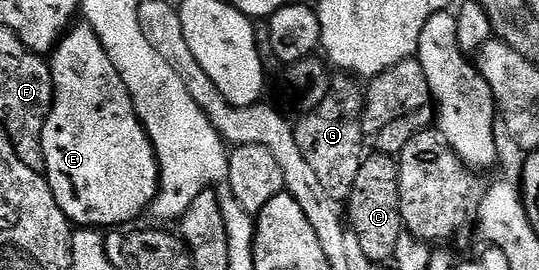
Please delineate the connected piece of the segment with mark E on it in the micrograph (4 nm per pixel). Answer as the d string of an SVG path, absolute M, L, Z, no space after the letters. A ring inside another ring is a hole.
M88 25L80 26L72 26L63 38L55 44L54 51L50 52L49 55L51 76L55 82L55 101L51 105L51 112L45 121L45 129L43 130L43 152L47 162L45 178L53 197L57 201L57 205L65 213L65 217L71 220L72 224L83 229L104 229L103 227L107 227L106 229L119 229L124 225L134 224L131 222L142 211L146 212L154 203L155 196L159 194L159 158L155 156L151 138L147 136L147 130L143 128L139 114L136 113L133 101L125 89L125 81L121 81L109 53L105 51L105 46L98 40L97 33L94 32L93 28Z

